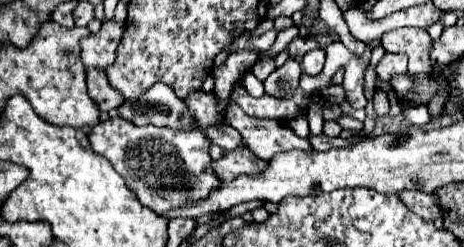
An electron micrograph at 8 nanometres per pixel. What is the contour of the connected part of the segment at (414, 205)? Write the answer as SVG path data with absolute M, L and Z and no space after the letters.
M404 190L404 192L398 194L398 198L408 206L408 210L412 210L414 214L422 216L428 222L434 222L436 218L442 220L442 216L446 214L446 212L440 210L438 200L432 194L416 192L416 190Z

